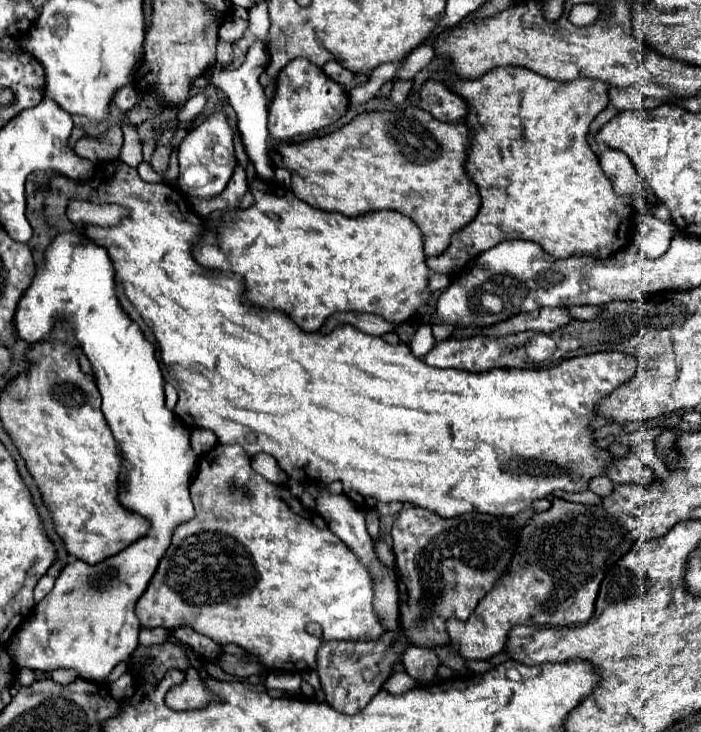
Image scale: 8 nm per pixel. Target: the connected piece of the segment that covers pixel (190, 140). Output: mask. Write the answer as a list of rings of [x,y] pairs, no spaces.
[[[220,100],[214,106],[214,112],[194,130],[188,132],[188,136],[180,142],[178,148],[178,162],[180,162],[180,174],[178,174],[178,188],[186,196],[194,196],[200,200],[210,200],[218,196],[228,180],[232,178],[232,172],[236,168],[236,156],[234,156],[234,130],[230,126],[230,118],[224,112],[228,106],[228,100]]]

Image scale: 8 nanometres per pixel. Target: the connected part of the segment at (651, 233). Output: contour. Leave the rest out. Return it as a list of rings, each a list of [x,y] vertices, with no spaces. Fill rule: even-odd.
[[[638,214],[635,218],[638,224],[636,232],[636,244],[648,258],[660,258],[664,250],[670,246],[670,240],[674,236],[674,226],[666,224],[652,214]]]

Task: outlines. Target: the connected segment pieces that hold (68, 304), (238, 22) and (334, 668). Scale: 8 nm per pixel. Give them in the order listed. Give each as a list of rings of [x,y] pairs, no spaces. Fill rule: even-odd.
[[[70,200],[66,210],[68,220],[74,230],[56,234],[48,248],[44,250],[44,258],[36,268],[30,288],[20,298],[20,306],[16,308],[16,330],[20,326],[20,338],[28,344],[38,344],[44,340],[58,322],[68,324],[74,330],[74,336],[88,356],[92,364],[92,372],[96,378],[96,386],[102,394],[102,412],[104,418],[120,444],[122,454],[122,474],[120,474],[120,502],[122,506],[146,516],[150,520],[150,534],[130,544],[126,550],[114,554],[112,558],[102,560],[100,564],[86,564],[82,560],[74,560],[64,566],[60,576],[56,578],[54,588],[42,598],[32,610],[30,618],[14,632],[14,638],[6,644],[10,656],[20,668],[30,668],[34,672],[52,672],[56,668],[76,670],[80,678],[92,682],[104,682],[106,676],[118,662],[130,658],[130,654],[138,646],[140,622],[134,614],[134,606],[138,598],[144,594],[150,578],[154,576],[160,558],[170,546],[170,530],[178,526],[178,522],[190,520],[194,516],[194,506],[190,500],[190,482],[198,468],[198,456],[190,446],[190,428],[166,408],[164,396],[164,376],[156,358],[156,348],[148,342],[134,320],[122,310],[116,296],[114,282],[114,264],[108,256],[108,250],[96,242],[92,242],[84,228],[88,224],[110,228],[120,224],[122,218],[130,216],[130,210],[120,204],[92,204],[86,200]]]
[[[231,16],[225,19],[220,25],[220,30],[218,31],[218,42],[228,41],[233,43],[243,36],[243,34],[248,30],[248,27],[248,20]]]
[[[406,508],[398,514],[392,526],[396,574],[400,590],[400,626],[398,630],[382,634],[380,640],[372,642],[324,642],[318,650],[318,676],[326,702],[342,714],[358,714],[384,686],[384,682],[394,674],[394,664],[402,662],[408,646],[446,646],[448,632],[446,620],[458,618],[466,622],[476,604],[494,588],[494,584],[508,572],[510,562],[518,548],[518,536],[522,524],[514,518],[494,518],[490,514],[464,514],[462,518],[438,518],[422,508]]]

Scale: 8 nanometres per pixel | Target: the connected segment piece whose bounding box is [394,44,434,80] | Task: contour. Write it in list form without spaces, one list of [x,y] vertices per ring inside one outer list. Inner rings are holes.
[[[422,44],[418,48],[414,48],[404,64],[400,66],[400,70],[396,72],[396,78],[394,80],[412,80],[422,68],[426,68],[430,64],[430,60],[434,58],[434,48],[430,44]]]

